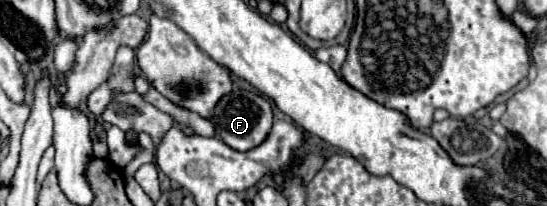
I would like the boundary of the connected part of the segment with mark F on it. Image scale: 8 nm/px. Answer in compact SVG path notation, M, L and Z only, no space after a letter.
M239 90L237 96L227 94L217 102L211 122L215 126L219 140L223 140L233 150L247 152L251 148L259 146L269 136L271 126L273 126L273 110L271 110L271 104L261 94L255 94L249 90Z

